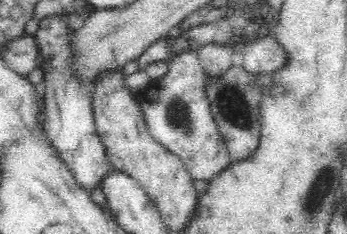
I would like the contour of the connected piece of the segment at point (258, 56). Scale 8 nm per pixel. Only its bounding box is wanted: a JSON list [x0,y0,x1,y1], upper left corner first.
[242,37,291,72]

